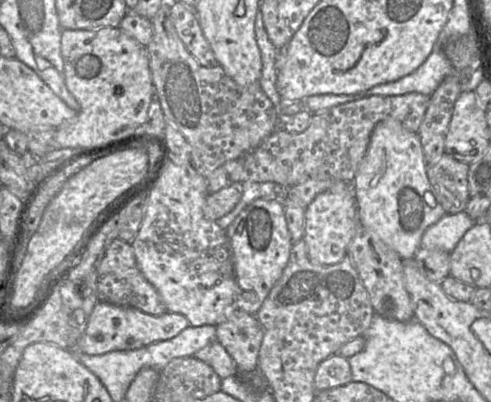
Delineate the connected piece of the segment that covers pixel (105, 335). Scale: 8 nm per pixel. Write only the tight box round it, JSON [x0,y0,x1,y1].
[77,301,189,355]

